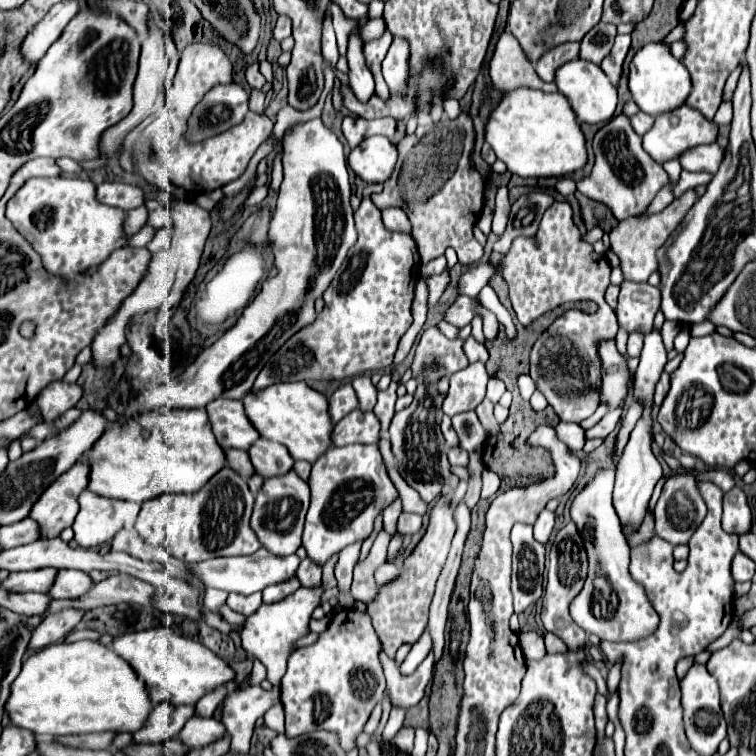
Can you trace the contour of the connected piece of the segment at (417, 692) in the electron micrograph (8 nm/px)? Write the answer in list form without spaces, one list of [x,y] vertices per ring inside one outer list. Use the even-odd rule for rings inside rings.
[[[382,650],[380,660],[383,666],[385,678],[387,678],[387,688],[385,694],[391,702],[393,708],[411,708],[419,704],[423,698],[425,686],[431,680],[431,666],[433,666],[433,654],[429,654],[423,664],[409,676],[403,676],[397,668],[397,663],[390,659]]]

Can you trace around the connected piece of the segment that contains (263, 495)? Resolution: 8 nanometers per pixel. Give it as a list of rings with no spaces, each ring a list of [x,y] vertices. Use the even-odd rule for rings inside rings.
[[[285,474],[267,478],[255,498],[255,508],[251,514],[251,530],[255,530],[255,536],[259,538],[261,546],[271,554],[275,556],[295,554],[297,548],[301,546],[301,532],[307,508],[309,508],[309,486],[305,480],[285,478]],[[283,502],[293,502],[293,504],[283,504]]]

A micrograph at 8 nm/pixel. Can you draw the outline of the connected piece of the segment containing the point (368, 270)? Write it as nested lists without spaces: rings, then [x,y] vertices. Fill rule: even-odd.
[[[363,198],[359,210],[355,212],[355,226],[359,240],[349,250],[347,260],[339,268],[335,280],[325,290],[323,300],[325,308],[317,316],[317,320],[299,330],[293,338],[289,338],[265,364],[265,368],[259,372],[253,390],[261,390],[265,386],[277,384],[277,382],[299,382],[299,380],[343,380],[353,378],[357,374],[369,372],[369,370],[383,370],[393,364],[393,356],[399,344],[399,338],[407,332],[407,328],[413,322],[411,316],[411,302],[413,302],[413,288],[419,280],[419,252],[415,246],[415,240],[411,234],[401,232],[389,232],[381,222],[381,212],[377,206]]]

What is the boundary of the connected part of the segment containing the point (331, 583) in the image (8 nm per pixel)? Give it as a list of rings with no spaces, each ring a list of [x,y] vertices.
[[[333,554],[333,558],[327,560],[327,564],[323,566],[323,576],[325,576],[325,582],[327,582],[327,588],[335,588],[335,578],[333,578],[333,568],[337,564],[337,554]]]

